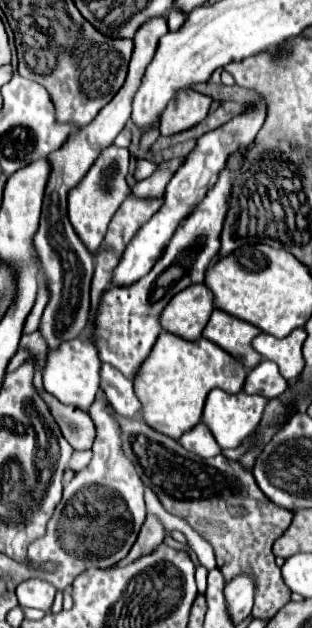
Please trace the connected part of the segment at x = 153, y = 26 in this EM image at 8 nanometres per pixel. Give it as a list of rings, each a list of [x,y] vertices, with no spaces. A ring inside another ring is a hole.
[[[162,16],[148,20],[146,24],[142,24],[142,28],[138,28],[138,32],[134,34],[134,52],[132,52],[132,60],[128,64],[128,76],[126,76],[124,86],[110,100],[110,104],[106,104],[98,112],[98,116],[88,126],[70,134],[66,144],[62,148],[58,148],[58,152],[52,152],[48,156],[50,176],[48,176],[48,184],[46,184],[46,192],[44,192],[42,218],[40,218],[40,228],[34,236],[34,246],[36,246],[38,258],[40,258],[42,270],[44,270],[44,284],[50,294],[42,322],[40,322],[42,338],[46,340],[50,350],[58,348],[64,340],[78,338],[86,326],[88,310],[90,310],[90,280],[94,274],[94,258],[86,250],[86,246],[78,240],[78,236],[68,220],[68,210],[66,210],[68,192],[86,176],[86,172],[94,164],[98,152],[102,152],[102,148],[108,148],[114,142],[114,138],[118,136],[118,132],[124,128],[126,120],[130,118],[132,96],[138,90],[142,74],[156,52],[158,40],[166,32],[168,32],[166,18],[162,18]]]

